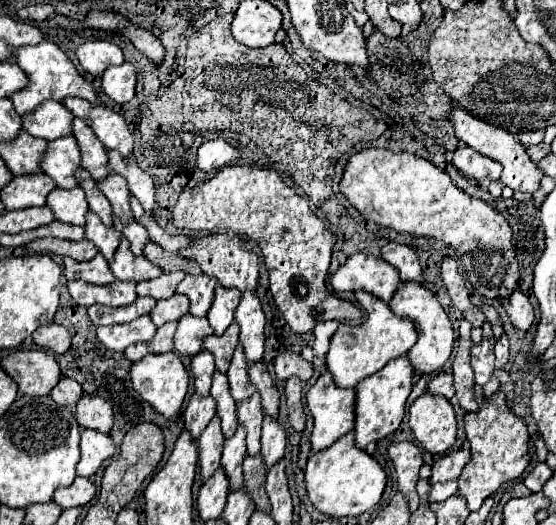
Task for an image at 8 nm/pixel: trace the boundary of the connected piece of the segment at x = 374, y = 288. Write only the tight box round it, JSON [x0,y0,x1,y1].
[331,252,399,304]

